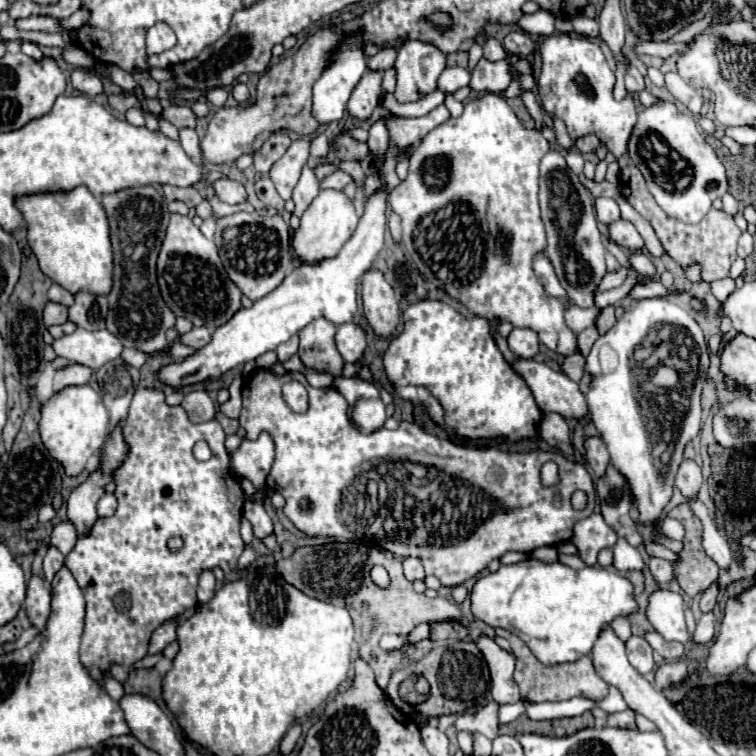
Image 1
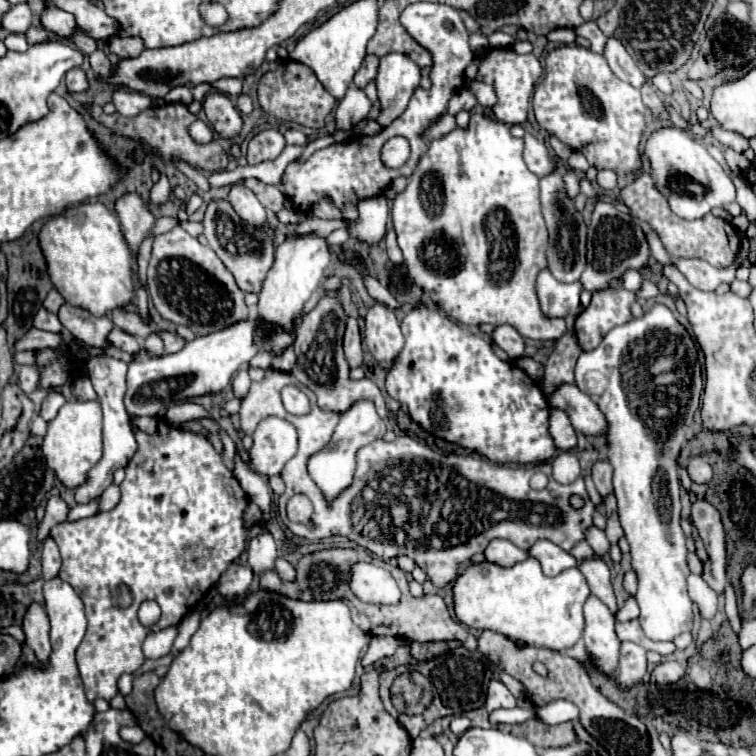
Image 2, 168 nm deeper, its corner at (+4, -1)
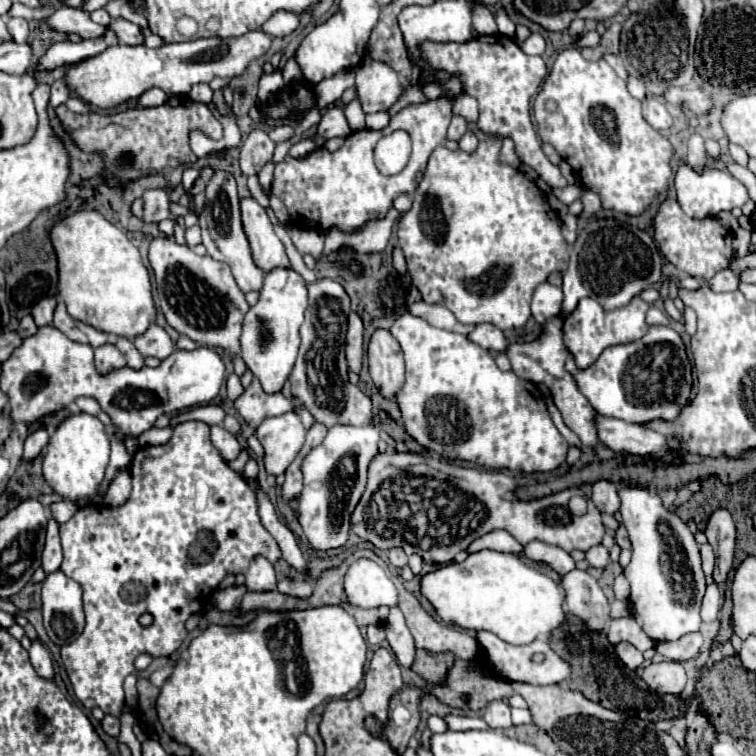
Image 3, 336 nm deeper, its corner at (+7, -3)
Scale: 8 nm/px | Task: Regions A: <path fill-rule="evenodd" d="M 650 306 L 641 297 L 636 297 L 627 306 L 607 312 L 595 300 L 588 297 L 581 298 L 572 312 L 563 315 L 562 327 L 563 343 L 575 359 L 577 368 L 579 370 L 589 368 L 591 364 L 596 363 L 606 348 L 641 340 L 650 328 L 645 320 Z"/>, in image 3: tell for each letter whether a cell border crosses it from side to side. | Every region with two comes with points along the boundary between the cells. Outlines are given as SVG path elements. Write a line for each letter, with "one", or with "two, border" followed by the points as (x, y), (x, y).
A: one

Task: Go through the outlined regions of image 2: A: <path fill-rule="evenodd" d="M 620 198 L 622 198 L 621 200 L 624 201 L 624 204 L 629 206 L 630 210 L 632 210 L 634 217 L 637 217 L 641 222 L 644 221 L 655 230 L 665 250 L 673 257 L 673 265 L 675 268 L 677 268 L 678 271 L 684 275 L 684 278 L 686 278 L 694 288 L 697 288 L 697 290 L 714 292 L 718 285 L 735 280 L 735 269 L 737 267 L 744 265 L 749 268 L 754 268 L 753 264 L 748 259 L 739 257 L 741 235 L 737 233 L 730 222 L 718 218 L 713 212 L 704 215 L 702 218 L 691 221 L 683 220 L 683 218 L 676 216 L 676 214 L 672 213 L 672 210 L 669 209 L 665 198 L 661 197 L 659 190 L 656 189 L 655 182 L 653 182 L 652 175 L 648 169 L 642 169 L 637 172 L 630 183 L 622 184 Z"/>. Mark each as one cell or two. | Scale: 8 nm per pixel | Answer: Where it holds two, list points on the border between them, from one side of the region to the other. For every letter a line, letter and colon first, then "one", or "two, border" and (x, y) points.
A: two, border (738, 257), (722, 268), (717, 268), (698, 257), (677, 257), (674, 260)

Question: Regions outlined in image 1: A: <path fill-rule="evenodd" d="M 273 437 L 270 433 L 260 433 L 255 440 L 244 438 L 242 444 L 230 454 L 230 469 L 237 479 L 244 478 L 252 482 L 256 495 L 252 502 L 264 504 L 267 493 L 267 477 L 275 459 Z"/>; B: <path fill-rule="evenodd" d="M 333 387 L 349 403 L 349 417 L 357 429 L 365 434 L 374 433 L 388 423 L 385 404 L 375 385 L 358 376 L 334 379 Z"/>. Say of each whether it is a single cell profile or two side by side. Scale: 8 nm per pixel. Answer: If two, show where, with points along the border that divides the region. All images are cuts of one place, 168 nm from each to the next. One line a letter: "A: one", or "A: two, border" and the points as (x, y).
A: one
B: one

